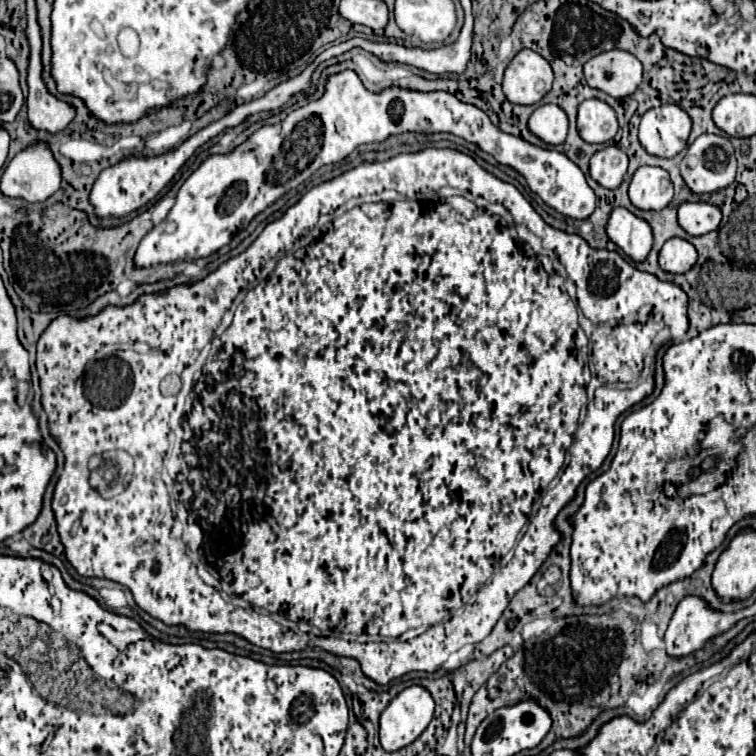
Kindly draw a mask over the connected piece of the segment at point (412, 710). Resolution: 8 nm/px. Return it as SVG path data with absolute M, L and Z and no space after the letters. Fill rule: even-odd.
M422 686L402 690L380 716L380 744L386 752L396 752L412 744L430 724L434 700Z

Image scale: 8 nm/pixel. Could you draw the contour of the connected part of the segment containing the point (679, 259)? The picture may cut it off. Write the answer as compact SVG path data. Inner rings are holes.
M670 238L660 250L660 268L670 274L686 274L696 260L696 248L682 238Z

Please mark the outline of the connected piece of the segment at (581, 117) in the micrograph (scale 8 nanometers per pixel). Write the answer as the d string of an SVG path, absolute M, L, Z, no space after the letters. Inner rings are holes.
M584 100L578 108L578 134L584 142L606 144L618 132L614 110L602 100Z

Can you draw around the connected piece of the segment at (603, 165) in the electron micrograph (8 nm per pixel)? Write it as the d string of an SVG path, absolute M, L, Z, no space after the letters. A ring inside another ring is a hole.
M614 146L602 148L590 158L590 176L602 188L608 190L614 190L622 184L626 168L628 168L628 156Z

